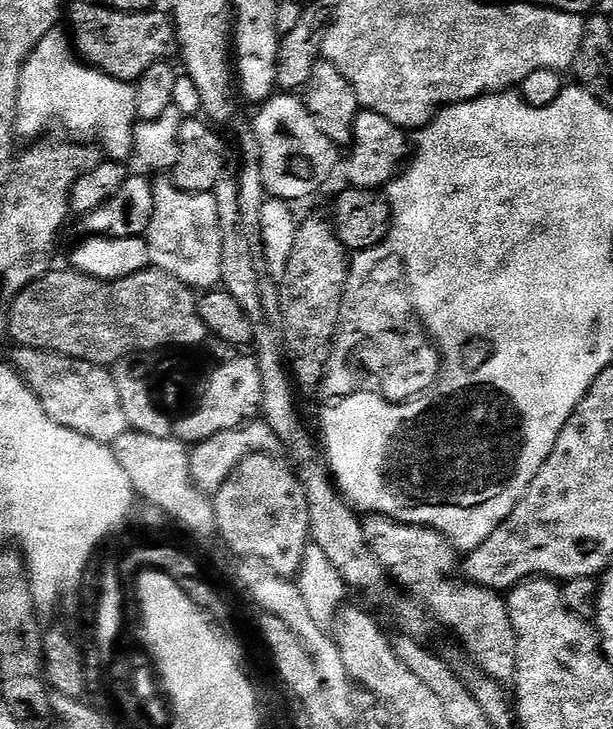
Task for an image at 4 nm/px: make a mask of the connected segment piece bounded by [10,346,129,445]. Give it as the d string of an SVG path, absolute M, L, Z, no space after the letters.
M16 346L13 349L11 367L20 373L28 389L40 399L41 406L54 422L107 445L129 431L122 398L118 398L118 386L105 365L91 364L41 348Z

